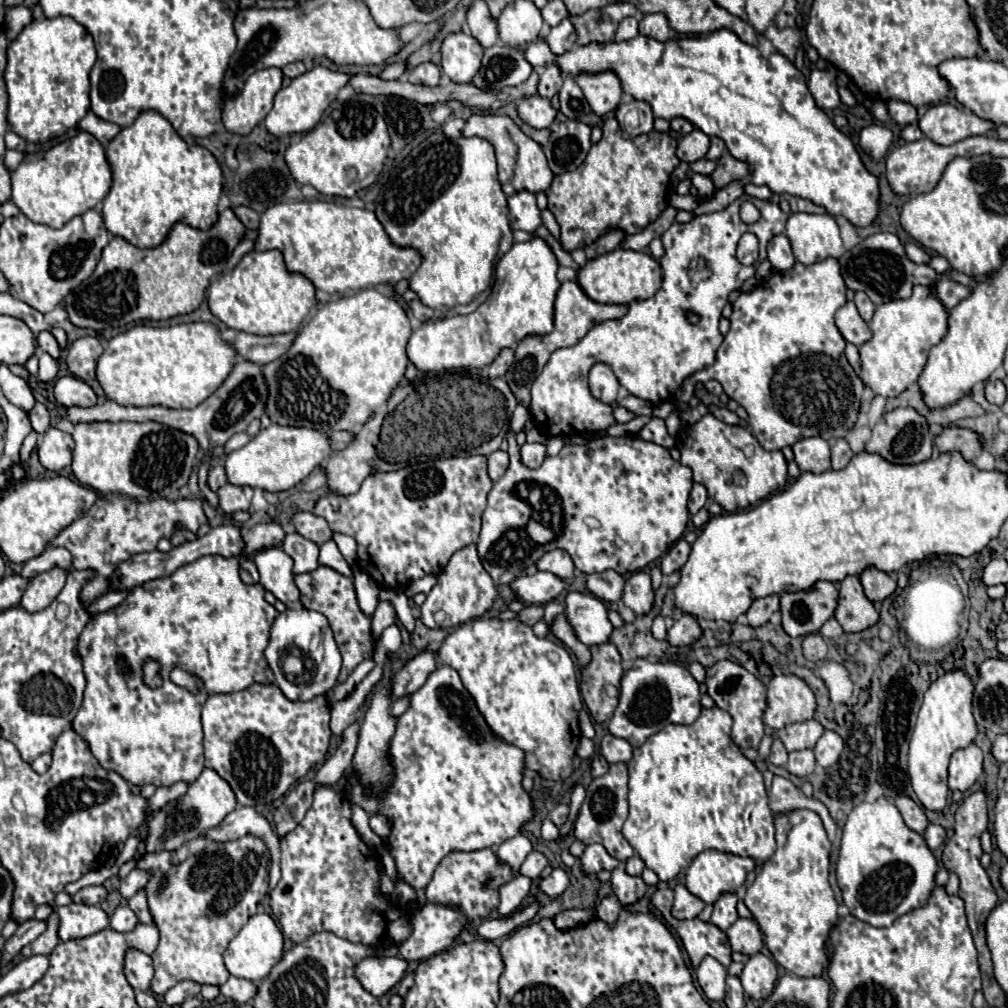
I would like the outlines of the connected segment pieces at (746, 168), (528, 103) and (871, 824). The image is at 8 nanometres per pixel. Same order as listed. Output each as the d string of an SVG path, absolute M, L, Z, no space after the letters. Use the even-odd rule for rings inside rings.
M724 155L712 173L712 181L716 189L722 189L732 181L746 179L748 173L750 173L750 165L746 161L738 161L732 155Z
M534 95L518 103L518 115L526 125L536 127L536 129L546 129L554 121L556 109L550 105L548 99Z
M880 797L874 803L866 803L866 801L858 803L850 811L846 825L842 829L840 859L836 863L836 879L842 889L846 907L850 909L850 913L856 919L870 923L872 927L890 927L896 917L928 903L928 897L934 889L934 875L936 875L936 859L934 859L932 851L924 843L922 835L912 831L904 823L904 819L894 803Z

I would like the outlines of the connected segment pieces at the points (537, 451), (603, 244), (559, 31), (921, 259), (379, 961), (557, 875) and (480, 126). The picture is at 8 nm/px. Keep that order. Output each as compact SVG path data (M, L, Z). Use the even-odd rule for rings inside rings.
M524 443L524 445L520 447L520 457L522 457L522 463L524 463L528 469L540 467L540 463L542 463L544 457L546 457L544 443Z
M608 231L608 235L600 237L596 243L592 243L592 245L588 245L584 249L586 259L596 259L596 257L600 257L604 253L614 251L620 245L620 241L622 241L622 231Z
M564 19L560 25L552 27L550 33L542 35L540 39L548 43L548 47L554 55L562 55L576 45L576 33L572 31L572 23L568 23L568 19Z
M908 243L908 245L904 245L904 251L906 251L906 257L910 259L910 261L914 261L914 263L928 263L928 253L920 247L920 245L916 245L916 243Z
M366 957L356 963L354 977L374 997L388 993L404 975L408 963L400 957Z
M558 867L558 869L552 871L550 877L546 877L546 879L540 881L540 889L542 889L546 895L550 895L550 897L560 897L560 895L566 891L568 883L570 883L568 873L566 873L562 867Z
M472 115L466 121L466 127L462 131L464 137L482 137L490 141L496 149L496 159L498 159L498 179L502 183L502 191L506 195L514 195L518 191L546 191L548 183L552 183L552 171L546 163L542 147L526 137L518 125L508 117L508 115Z

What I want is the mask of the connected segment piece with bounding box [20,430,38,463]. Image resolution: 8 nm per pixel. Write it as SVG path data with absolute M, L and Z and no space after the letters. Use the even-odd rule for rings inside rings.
M33 430L27 437L25 438L23 445L20 450L20 461L21 462L26 462L32 451L36 448L37 446L37 437L38 434Z

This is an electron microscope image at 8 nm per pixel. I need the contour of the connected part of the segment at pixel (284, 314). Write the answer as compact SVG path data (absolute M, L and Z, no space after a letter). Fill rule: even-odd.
M278 249L250 251L232 271L222 273L210 285L208 305L230 329L254 335L278 335L300 329L302 321L316 307L316 289L310 279L286 269Z

